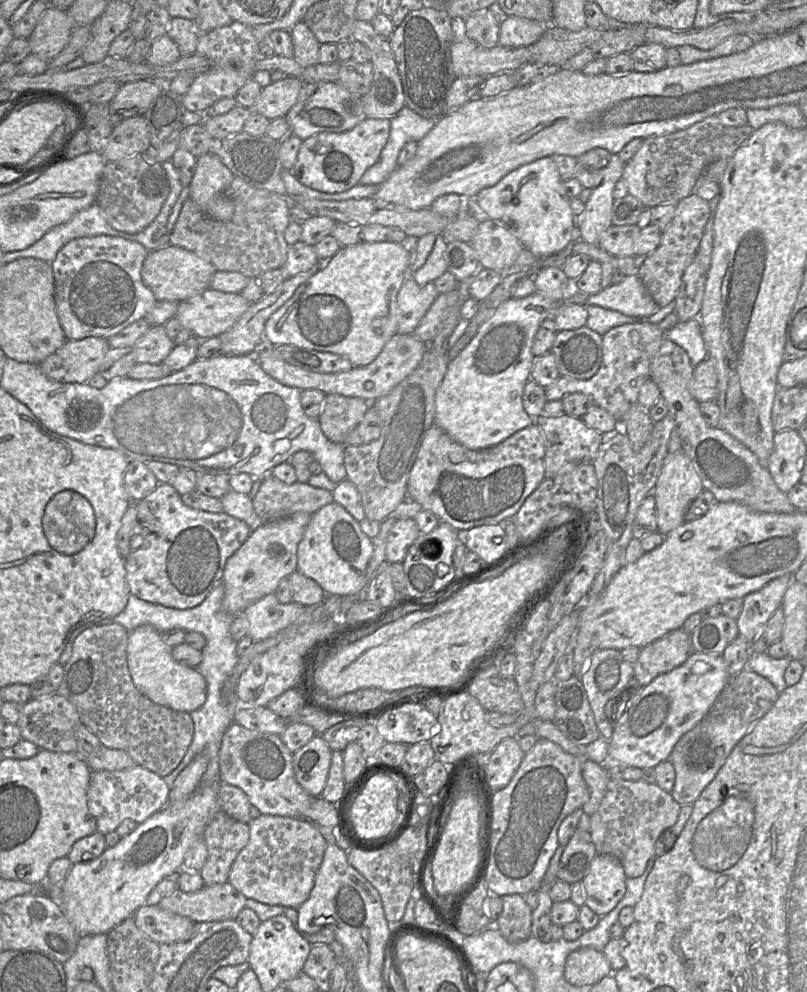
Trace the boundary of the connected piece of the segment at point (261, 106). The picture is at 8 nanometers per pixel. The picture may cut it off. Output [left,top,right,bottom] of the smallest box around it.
[249,77,304,121]

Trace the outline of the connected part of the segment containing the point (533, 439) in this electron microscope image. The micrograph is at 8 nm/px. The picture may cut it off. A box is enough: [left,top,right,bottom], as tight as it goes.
[407,423,545,532]

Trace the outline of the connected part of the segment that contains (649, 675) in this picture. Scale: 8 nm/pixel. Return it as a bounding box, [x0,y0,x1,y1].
[633,627,693,687]

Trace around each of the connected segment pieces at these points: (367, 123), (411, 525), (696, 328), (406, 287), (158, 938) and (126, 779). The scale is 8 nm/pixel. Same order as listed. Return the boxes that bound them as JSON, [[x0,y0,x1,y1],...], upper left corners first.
[[290,118,390,193],[385,519,420,563],[664,318,707,367],[397,276,439,334],[133,904,193,944],[87,765,170,835]]

